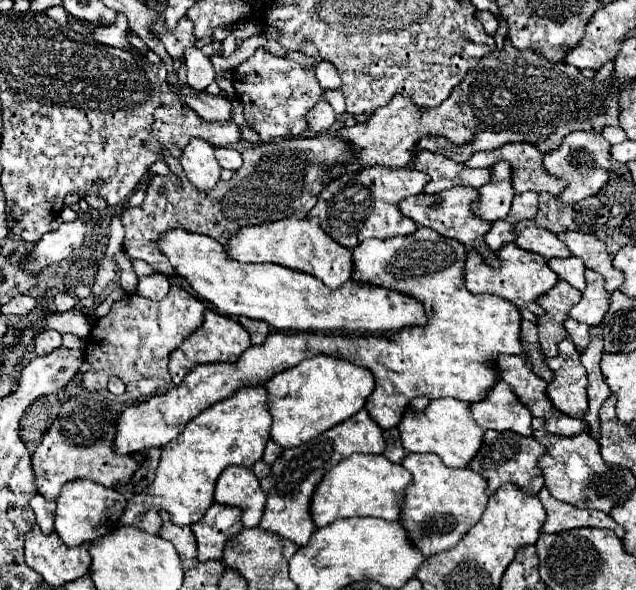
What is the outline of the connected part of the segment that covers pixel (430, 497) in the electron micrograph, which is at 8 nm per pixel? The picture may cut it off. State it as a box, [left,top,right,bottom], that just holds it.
[399,453,487,557]

